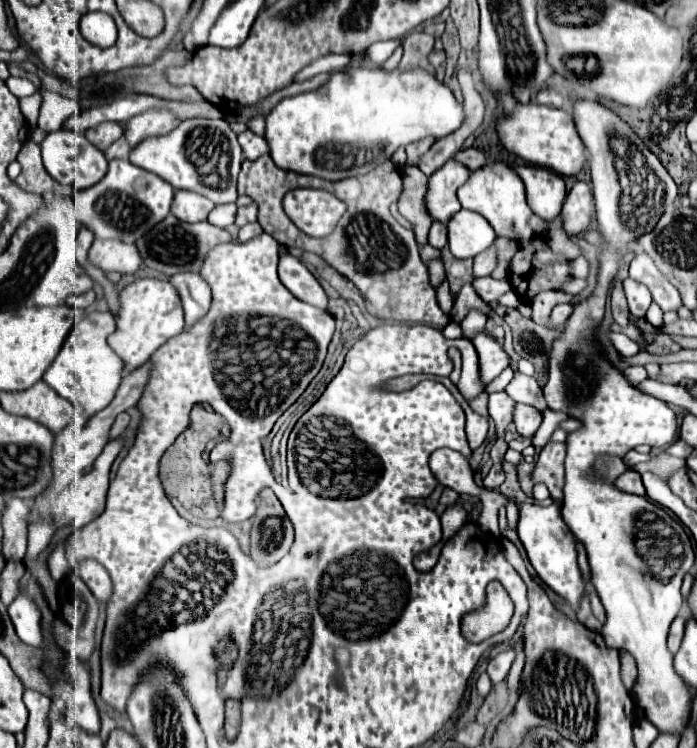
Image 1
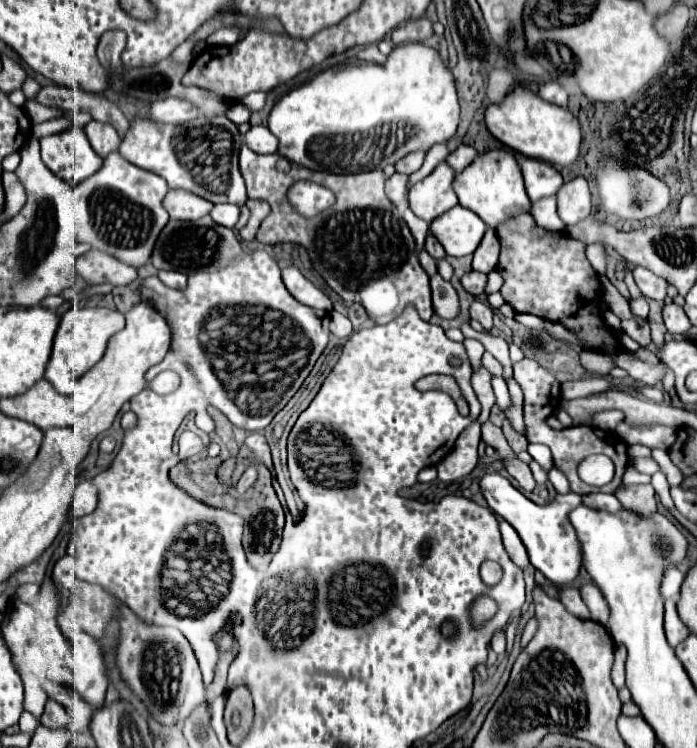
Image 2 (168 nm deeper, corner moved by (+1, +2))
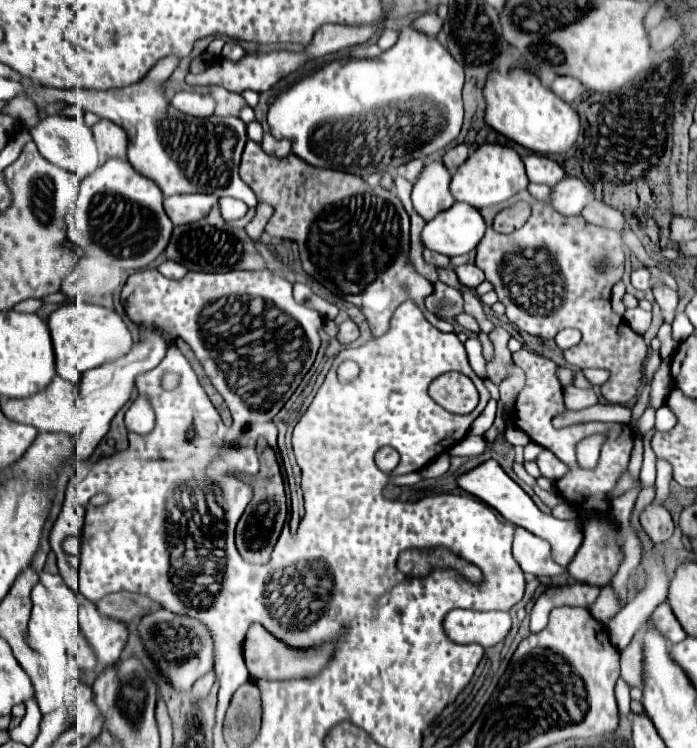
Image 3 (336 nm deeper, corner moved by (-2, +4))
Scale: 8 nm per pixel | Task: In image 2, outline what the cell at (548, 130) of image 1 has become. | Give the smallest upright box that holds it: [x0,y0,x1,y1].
[485,85,579,167]

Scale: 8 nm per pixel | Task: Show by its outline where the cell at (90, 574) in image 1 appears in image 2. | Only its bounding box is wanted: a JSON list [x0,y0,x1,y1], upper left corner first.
[117,607,203,725]

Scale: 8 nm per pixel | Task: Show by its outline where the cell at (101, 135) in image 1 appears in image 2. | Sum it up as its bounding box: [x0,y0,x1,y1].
[85,121,121,157]

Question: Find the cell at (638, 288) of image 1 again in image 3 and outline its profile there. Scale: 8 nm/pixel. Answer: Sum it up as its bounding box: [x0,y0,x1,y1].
[624,307,650,333]

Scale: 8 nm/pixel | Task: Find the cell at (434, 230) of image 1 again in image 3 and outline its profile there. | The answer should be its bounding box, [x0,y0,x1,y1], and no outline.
[424,249,450,267]

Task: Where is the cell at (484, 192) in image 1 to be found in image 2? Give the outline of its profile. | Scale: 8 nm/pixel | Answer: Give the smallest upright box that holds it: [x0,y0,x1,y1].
[453,149,531,229]

